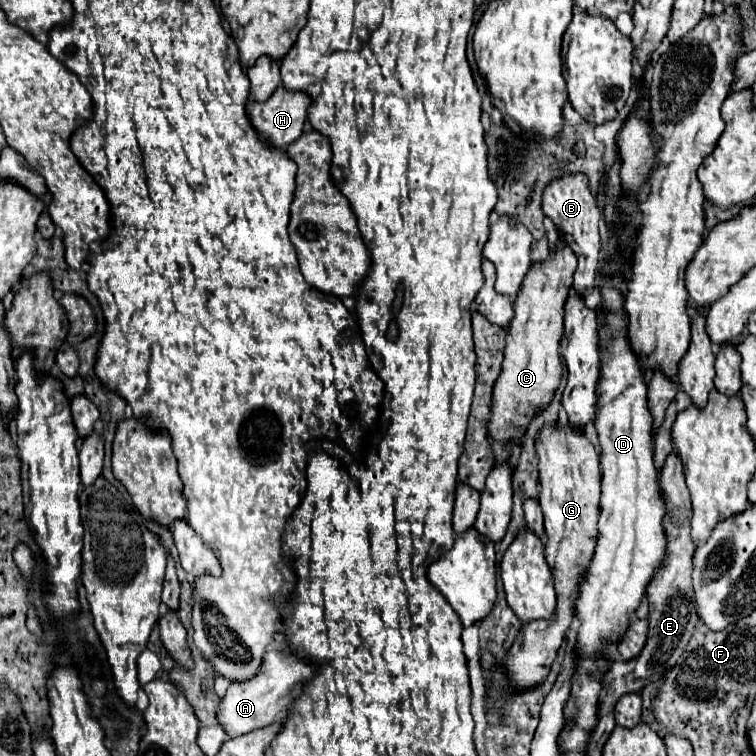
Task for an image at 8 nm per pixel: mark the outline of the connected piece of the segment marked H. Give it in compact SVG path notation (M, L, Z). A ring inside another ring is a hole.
M279 87L267 101L247 103L247 117L255 131L275 149L285 149L303 133L309 97Z

